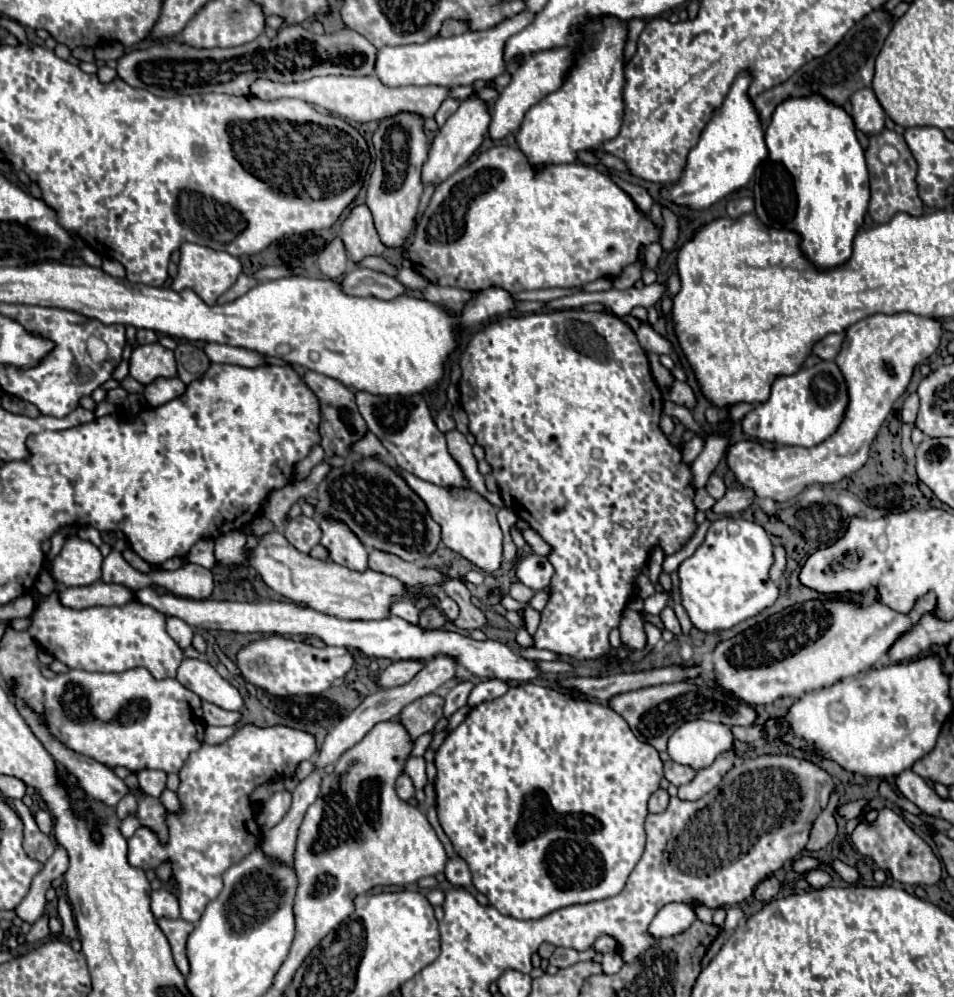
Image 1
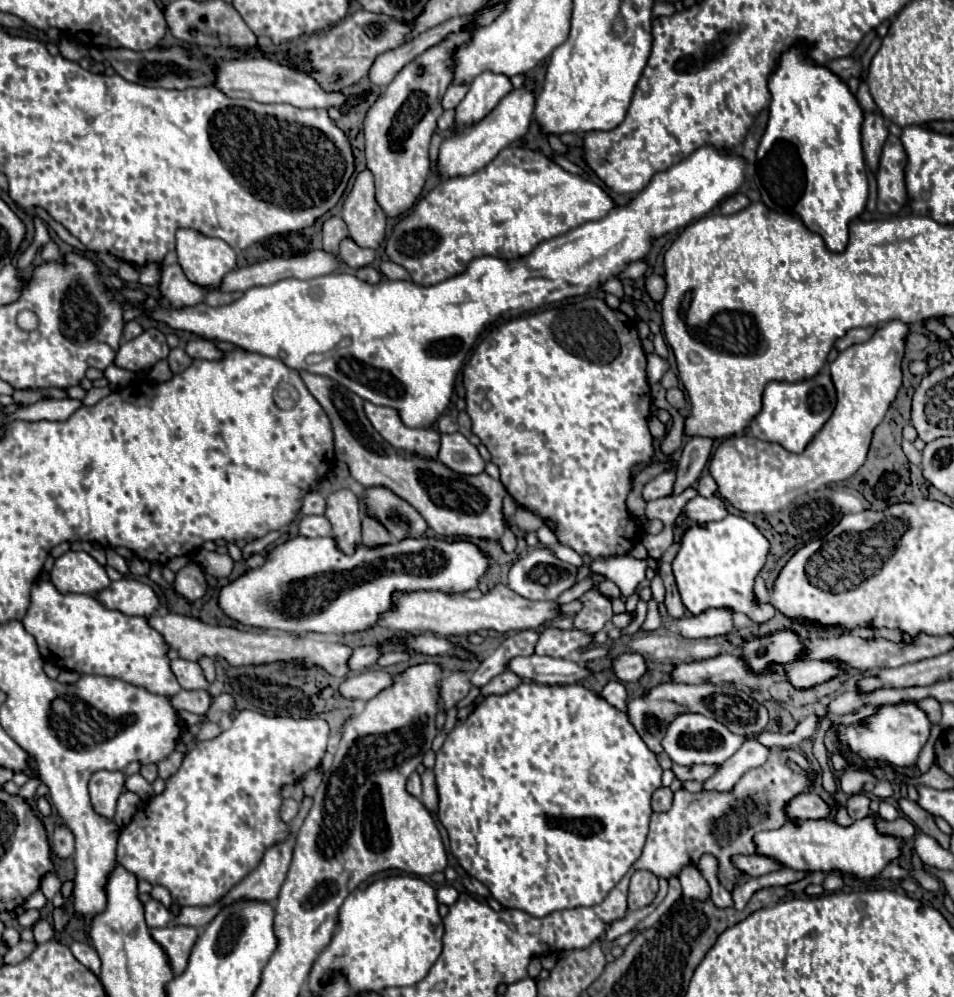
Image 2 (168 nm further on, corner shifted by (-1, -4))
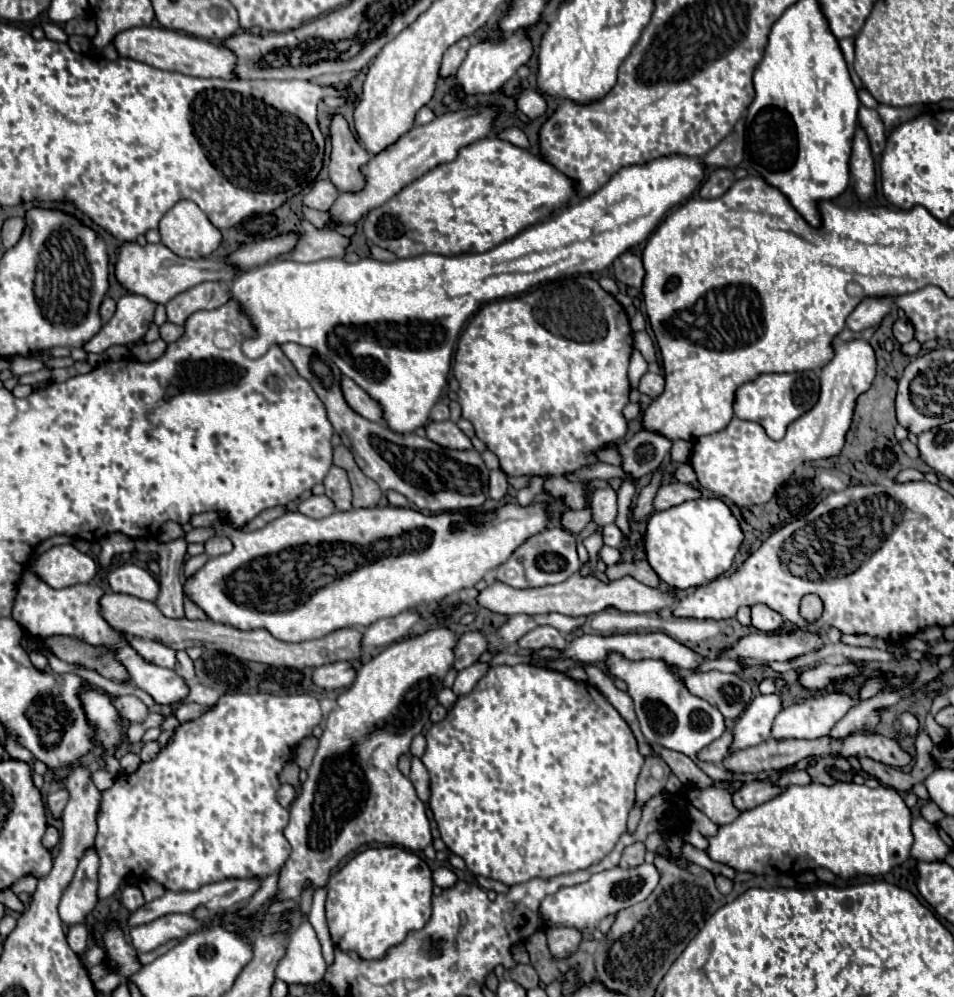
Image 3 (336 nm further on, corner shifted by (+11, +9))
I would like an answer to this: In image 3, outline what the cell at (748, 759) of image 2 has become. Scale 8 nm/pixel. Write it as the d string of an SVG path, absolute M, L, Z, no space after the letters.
M757 695L747 711L739 717L739 721L731 727L733 743L729 747L729 755L747 747L755 747L771 737L771 727L781 711L781 697L775 695Z

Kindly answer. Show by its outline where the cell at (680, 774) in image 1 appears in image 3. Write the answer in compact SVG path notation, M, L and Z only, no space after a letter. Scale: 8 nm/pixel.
M725 731L725 733L721 735L721 739L717 739L717 741L711 743L711 745L707 745L705 749L701 749L701 751L697 753L697 759L699 759L699 761L709 761L709 763L719 763L719 761L725 759L729 745L731 745L731 733Z

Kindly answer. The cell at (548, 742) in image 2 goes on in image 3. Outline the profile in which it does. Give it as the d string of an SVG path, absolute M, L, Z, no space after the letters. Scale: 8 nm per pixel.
M531 665L491 667L471 693L461 695L455 701L455 705L449 709L443 721L433 723L433 727L425 733L425 737L427 737L427 749L421 761L431 777L429 807L435 815L437 829L447 849L459 855L465 861L467 869L475 875L483 875L513 887L517 883L525 883L535 877L551 879L557 875L575 873L579 869L587 869L599 863L615 847L619 837L627 831L627 813L635 801L635 781L645 763L645 757L639 753L635 735L627 725L627 721L595 687L589 687L587 683L577 683L561 671L539 669Z

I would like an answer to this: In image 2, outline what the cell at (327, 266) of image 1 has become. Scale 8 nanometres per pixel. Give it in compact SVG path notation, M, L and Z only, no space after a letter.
M331 216L323 222L323 250L327 252L337 252L339 250L339 242L343 238L347 238L347 224L343 222L341 216Z

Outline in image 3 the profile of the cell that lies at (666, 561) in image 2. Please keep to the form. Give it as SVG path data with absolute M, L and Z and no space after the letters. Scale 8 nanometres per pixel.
M641 559L637 563L619 563L615 567L607 567L605 575L609 579L621 579L625 575L631 575L631 577L635 577L637 581L641 581L641 583L645 583L649 587L659 587L659 583L661 583L659 575L651 569L651 565L641 561Z

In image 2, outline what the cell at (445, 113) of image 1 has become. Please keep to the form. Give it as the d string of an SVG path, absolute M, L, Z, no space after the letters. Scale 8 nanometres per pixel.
M449 84L445 96L443 96L443 108L457 108L457 104L465 98L469 90L469 84Z

